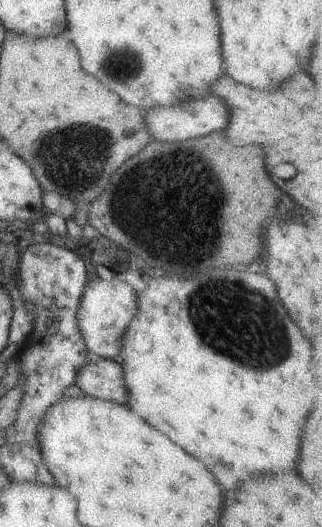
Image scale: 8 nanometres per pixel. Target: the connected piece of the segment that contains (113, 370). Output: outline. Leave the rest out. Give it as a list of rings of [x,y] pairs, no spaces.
[[[93,357],[81,367],[76,382],[86,395],[114,403],[128,401],[128,391],[124,387],[124,375],[118,360]]]

